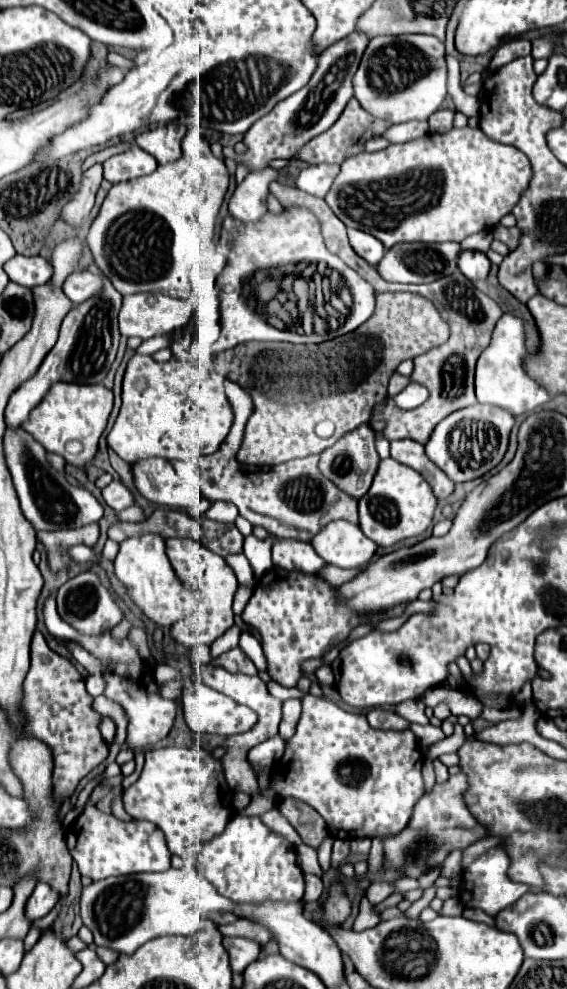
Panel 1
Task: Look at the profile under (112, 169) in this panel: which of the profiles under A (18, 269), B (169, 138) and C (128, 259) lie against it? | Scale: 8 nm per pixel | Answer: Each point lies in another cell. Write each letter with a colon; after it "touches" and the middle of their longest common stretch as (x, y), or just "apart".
A: apart
B: touches (147, 152)
C: touches (137, 177)

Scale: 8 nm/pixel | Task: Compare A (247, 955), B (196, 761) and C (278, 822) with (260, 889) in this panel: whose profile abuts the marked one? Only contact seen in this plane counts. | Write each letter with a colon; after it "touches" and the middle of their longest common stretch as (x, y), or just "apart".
A: apart
B: touches (221, 831)
C: touches (276, 833)

